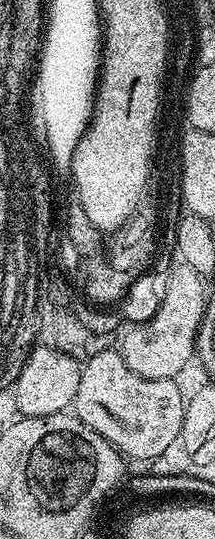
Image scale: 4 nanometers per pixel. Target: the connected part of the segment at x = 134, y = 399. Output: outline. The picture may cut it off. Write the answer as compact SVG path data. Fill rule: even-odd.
M106 348L92 356L82 364L80 390L76 390L72 405L73 415L80 422L84 422L84 426L105 437L123 457L131 461L157 461L164 454L164 450L175 441L176 435L182 433L186 413L184 392L182 396L174 380L153 380L140 378L140 374L132 374L121 351L114 349L113 352ZM106 416L112 420L106 420Z

